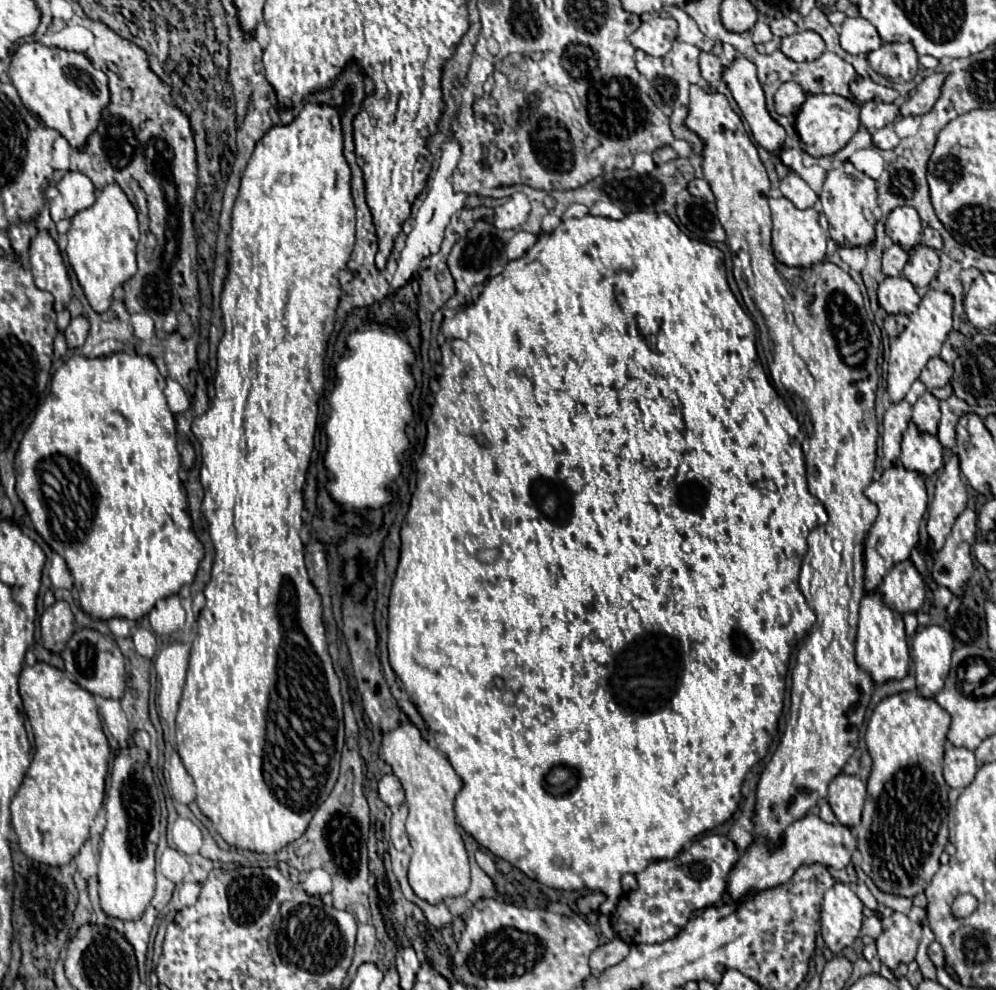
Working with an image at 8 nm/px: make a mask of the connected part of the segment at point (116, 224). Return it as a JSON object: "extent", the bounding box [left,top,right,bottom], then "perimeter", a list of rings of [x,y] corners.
{"extent":[68,183,138,313],"perimeter":[[[108,183],[96,193],[92,207],[78,211],[68,229],[68,261],[88,297],[94,311],[104,313],[110,307],[112,291],[136,273],[136,243],[138,243],[138,215],[126,193],[116,183]]]}

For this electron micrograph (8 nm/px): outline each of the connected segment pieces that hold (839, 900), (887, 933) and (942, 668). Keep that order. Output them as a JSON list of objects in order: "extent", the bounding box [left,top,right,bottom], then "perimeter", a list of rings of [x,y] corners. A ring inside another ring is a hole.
[{"extent":[822,883,862,953],"perimeter":[[[834,883],[822,901],[822,937],[832,953],[840,953],[850,947],[860,933],[862,925],[862,901],[846,883]]]},{"extent":[876,913,920,969],"perimeter":[[[892,913],[884,919],[882,935],[876,939],[878,957],[886,967],[896,969],[900,963],[910,963],[916,957],[918,941],[920,929],[904,913]]]},{"extent":[912,625,954,697],"perimeter":[[[928,625],[918,629],[912,641],[912,659],[920,695],[934,697],[944,687],[950,671],[952,649],[954,639],[944,627]]]}]

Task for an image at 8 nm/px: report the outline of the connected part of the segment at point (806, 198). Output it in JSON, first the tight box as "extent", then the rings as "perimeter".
{"extent":[780,171,818,209],"perimeter":[[[790,171],[782,181],[780,181],[780,191],[786,199],[790,199],[798,209],[808,209],[814,207],[818,201],[818,195],[810,189],[810,185],[794,171]]]}

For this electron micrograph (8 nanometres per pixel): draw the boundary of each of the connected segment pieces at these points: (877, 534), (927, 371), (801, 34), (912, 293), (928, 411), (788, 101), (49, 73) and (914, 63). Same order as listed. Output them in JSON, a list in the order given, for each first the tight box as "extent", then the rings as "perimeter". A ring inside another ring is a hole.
[{"extent":[864,463,928,591],"perimeter":[[[900,463],[890,465],[878,481],[872,481],[864,489],[866,497],[878,505],[878,517],[876,523],[868,531],[866,539],[866,591],[878,589],[884,575],[894,563],[906,561],[910,557],[910,551],[918,543],[918,527],[920,521],[928,509],[928,493],[926,493],[926,481],[924,475],[918,471],[908,471]]]},{"extent":[920,357,952,389],"perimeter":[[[932,357],[928,365],[922,369],[920,381],[928,389],[934,389],[934,387],[944,387],[950,381],[950,377],[952,377],[952,369],[940,357]]]},{"extent":[780,31,824,61],"perimeter":[[[798,31],[794,35],[788,35],[782,39],[780,51],[790,57],[792,61],[814,61],[818,59],[824,51],[824,39],[818,33],[812,31]]]},{"extent":[878,277,920,313],"perimeter":[[[886,277],[878,286],[878,302],[886,309],[886,313],[914,313],[920,297],[914,285],[904,277]]]},{"extent":[912,391,940,435],"perimeter":[[[930,391],[918,397],[912,411],[912,421],[918,425],[918,429],[936,435],[938,421],[940,421],[940,401]]]},{"extent":[774,81,806,115],"perimeter":[[[788,81],[788,83],[780,85],[780,89],[774,95],[776,111],[780,115],[796,115],[800,105],[804,103],[804,99],[806,99],[804,89],[800,89],[800,85],[796,85],[794,81]]]},{"extent":[8,41,110,147],"perimeter":[[[36,41],[24,43],[14,51],[8,75],[26,109],[36,113],[46,127],[60,131],[72,147],[84,145],[100,121],[100,111],[110,101],[108,77],[100,69],[94,69],[84,53],[48,47]]]},{"extent":[868,43,918,81],"perimeter":[[[884,43],[868,55],[870,67],[890,81],[912,81],[918,73],[918,53],[912,43]]]}]

